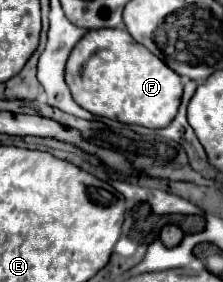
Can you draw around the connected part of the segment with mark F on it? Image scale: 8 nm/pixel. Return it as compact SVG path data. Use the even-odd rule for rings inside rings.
M95 29L87 31L77 47L71 51L65 65L65 83L73 95L73 101L93 115L115 119L129 125L141 125L149 129L167 127L177 115L179 101L183 95L181 77L171 71L159 57L155 57L149 49L139 45L125 29Z

